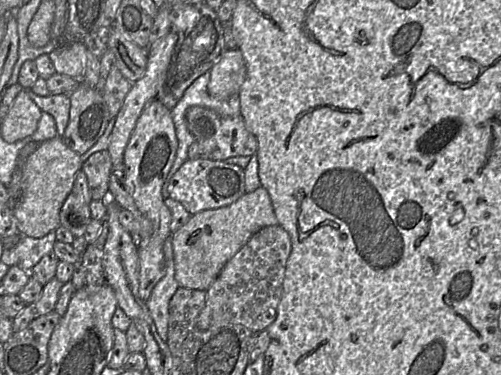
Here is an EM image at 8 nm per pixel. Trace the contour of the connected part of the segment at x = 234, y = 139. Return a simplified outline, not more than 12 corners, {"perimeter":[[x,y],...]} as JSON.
{"perimeter":[[192,106],[185,119],[212,160],[252,157],[257,138],[242,116]]}

